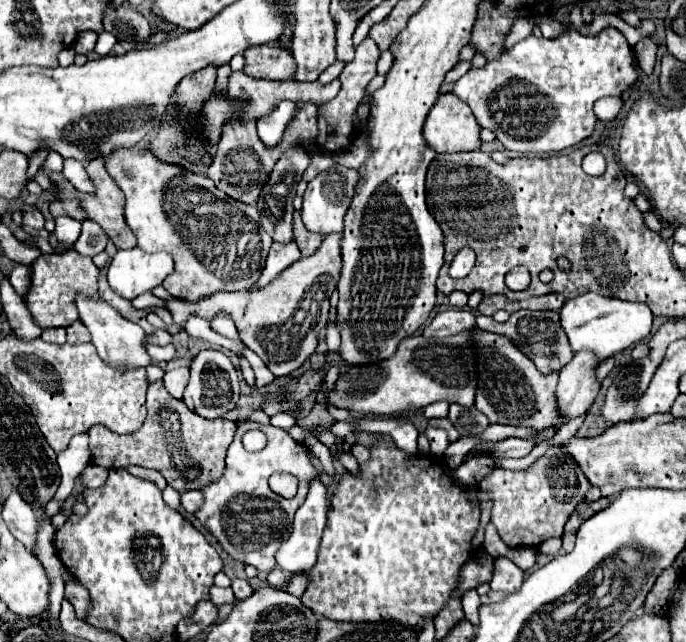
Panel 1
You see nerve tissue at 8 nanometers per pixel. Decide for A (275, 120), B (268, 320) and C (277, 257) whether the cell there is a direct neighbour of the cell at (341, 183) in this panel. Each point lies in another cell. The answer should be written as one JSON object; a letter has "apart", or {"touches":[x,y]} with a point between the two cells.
{"A":"apart","B":{"touches":[332,233]},"C":"apart"}

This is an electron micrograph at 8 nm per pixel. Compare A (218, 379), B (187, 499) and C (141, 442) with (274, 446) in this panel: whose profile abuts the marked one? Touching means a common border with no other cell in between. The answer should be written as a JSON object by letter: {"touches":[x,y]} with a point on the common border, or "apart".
{"A":"apart","B":{"touches":[202,501]},"C":{"touches":[224,460]}}

